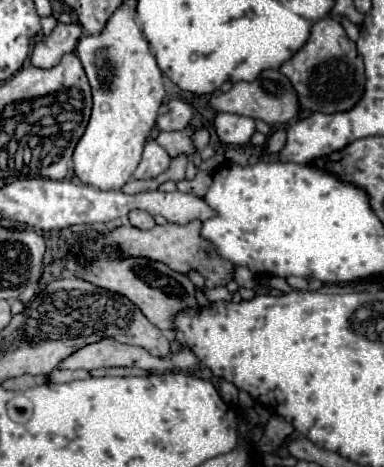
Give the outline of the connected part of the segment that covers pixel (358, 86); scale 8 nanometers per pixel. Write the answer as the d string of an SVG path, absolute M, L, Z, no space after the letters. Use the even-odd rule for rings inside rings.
M322 18L312 26L312 34L306 42L306 46L302 46L302 50L298 50L298 54L294 54L294 58L290 58L288 62L284 62L280 66L280 72L290 80L290 84L294 86L296 94L298 94L298 102L300 102L300 110L310 110L310 112L322 112L322 114L336 114L336 112L346 112L352 110L358 100L364 94L364 84L366 84L366 76L364 76L364 62L362 56L356 50L356 44L346 36L344 28L340 26L340 22L332 20L332 18Z

